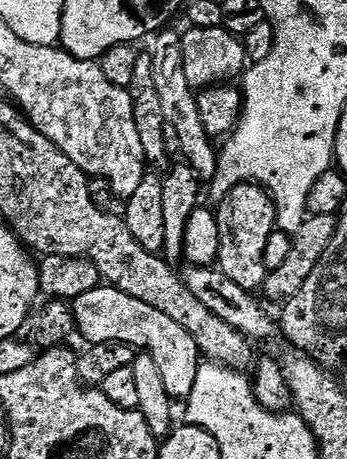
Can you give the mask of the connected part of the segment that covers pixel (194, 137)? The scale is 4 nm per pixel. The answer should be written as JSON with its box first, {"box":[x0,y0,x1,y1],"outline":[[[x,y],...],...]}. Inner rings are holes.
{"box":[151,30,218,181],"outline":[[[165,30],[157,34],[156,48],[152,51],[152,83],[151,90],[158,93],[162,101],[162,113],[165,124],[170,125],[174,132],[174,139],[180,142],[180,151],[183,162],[192,168],[196,178],[201,181],[210,181],[216,175],[216,160],[218,158],[218,147],[213,136],[206,133],[202,125],[202,117],[198,113],[198,95],[186,81],[186,69],[182,69],[182,45],[180,35],[177,32]]]}

